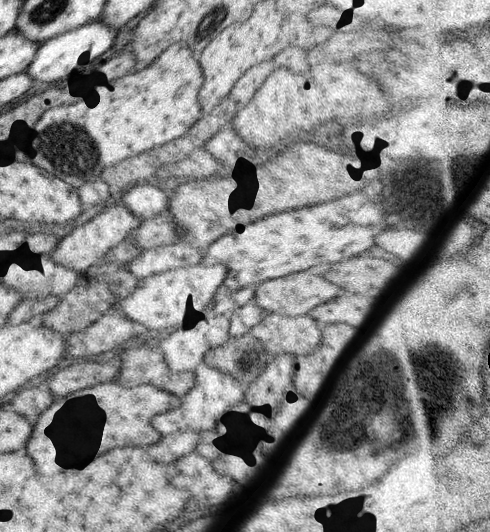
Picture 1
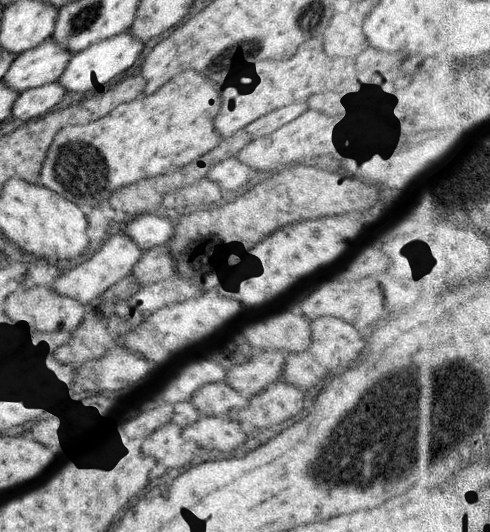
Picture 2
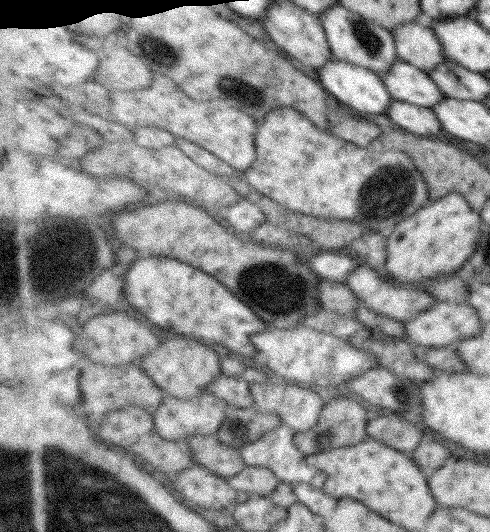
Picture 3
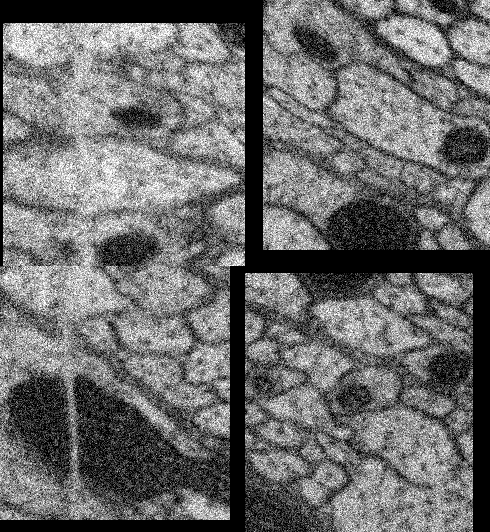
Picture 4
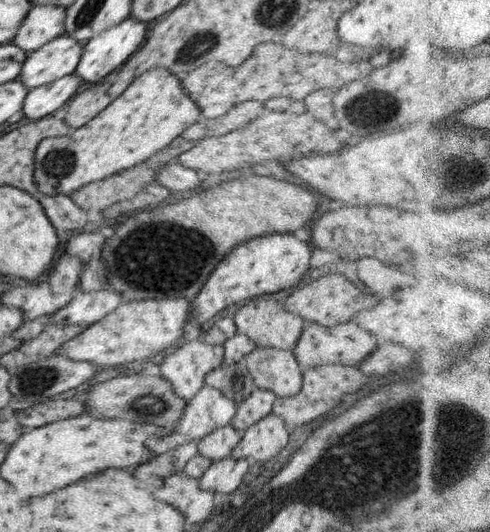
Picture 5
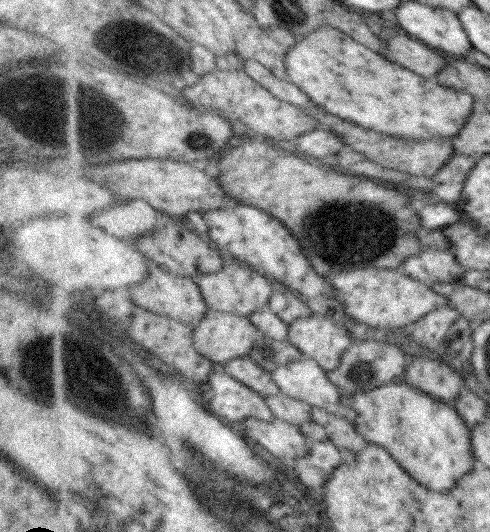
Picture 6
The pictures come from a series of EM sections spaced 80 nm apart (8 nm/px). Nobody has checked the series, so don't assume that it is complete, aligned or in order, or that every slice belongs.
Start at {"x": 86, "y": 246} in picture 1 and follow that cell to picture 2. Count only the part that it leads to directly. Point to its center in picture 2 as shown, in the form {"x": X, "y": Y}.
{"x": 84, "y": 285}

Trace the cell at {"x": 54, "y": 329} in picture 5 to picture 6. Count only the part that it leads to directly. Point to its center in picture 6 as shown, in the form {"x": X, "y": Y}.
{"x": 475, "y": 305}

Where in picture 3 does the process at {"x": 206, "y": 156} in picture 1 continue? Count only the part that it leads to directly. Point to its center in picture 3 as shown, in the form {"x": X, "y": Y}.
{"x": 291, "y": 240}

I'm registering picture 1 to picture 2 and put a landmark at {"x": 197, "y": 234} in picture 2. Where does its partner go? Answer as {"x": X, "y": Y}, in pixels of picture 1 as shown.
{"x": 179, "y": 207}

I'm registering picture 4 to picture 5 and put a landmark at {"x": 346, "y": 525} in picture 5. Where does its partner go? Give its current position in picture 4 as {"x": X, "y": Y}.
{"x": 136, "y": 507}

